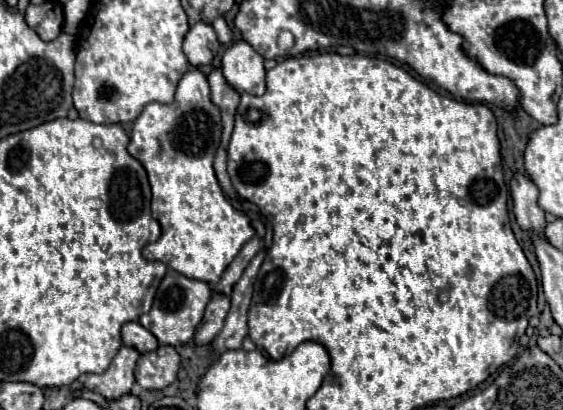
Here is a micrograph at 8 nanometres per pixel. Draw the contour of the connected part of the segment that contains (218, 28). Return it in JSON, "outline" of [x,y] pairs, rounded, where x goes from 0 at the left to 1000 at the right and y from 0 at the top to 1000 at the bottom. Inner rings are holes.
{"outline":[[[396,41],[382,46],[377,63],[385,83],[387,100],[394,110],[403,110],[410,102],[410,73],[407,73],[407,63]]]}

